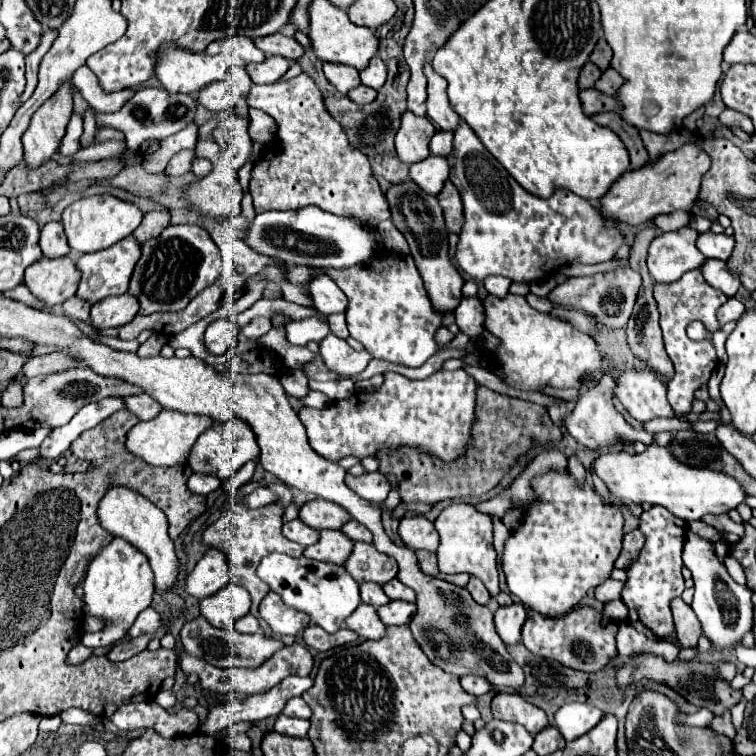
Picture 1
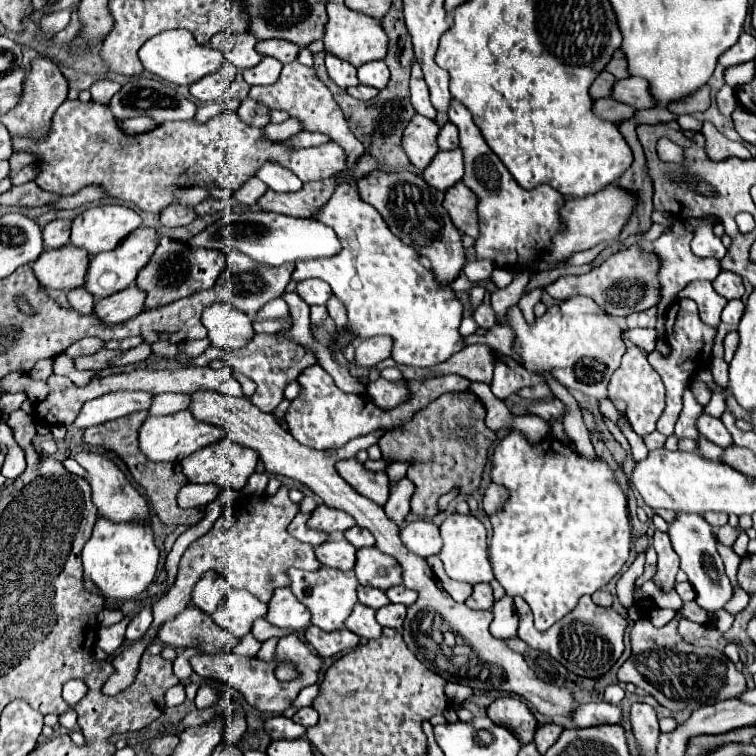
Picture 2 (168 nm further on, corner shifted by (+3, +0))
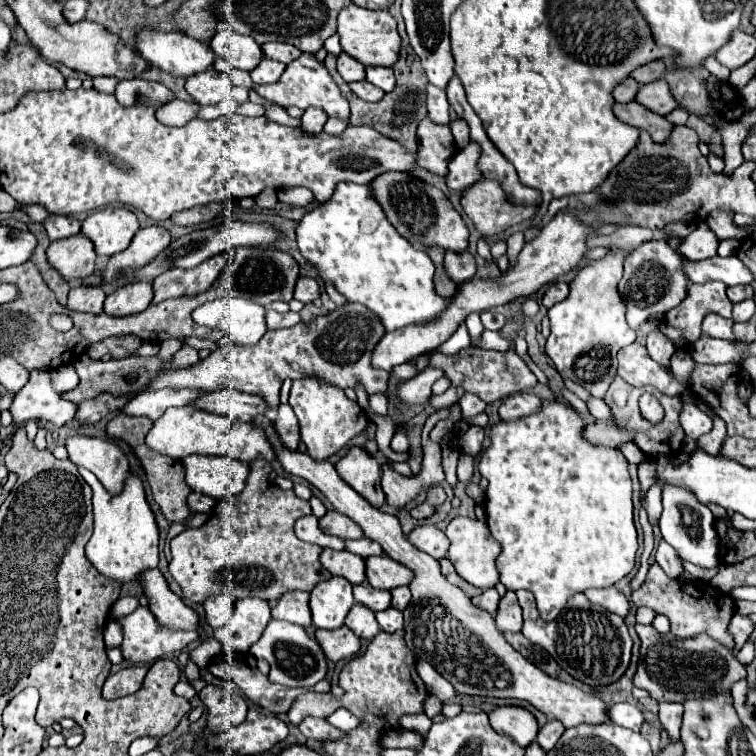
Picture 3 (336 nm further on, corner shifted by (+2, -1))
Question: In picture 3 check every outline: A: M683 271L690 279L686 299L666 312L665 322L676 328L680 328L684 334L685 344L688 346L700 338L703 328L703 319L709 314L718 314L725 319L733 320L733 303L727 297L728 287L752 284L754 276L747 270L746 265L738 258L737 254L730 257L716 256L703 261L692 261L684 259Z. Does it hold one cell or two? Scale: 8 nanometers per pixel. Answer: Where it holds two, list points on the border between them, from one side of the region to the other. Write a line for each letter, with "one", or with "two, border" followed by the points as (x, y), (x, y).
A: two, border (691, 282), (699, 283), (714, 279), (720, 280), (728, 286)

